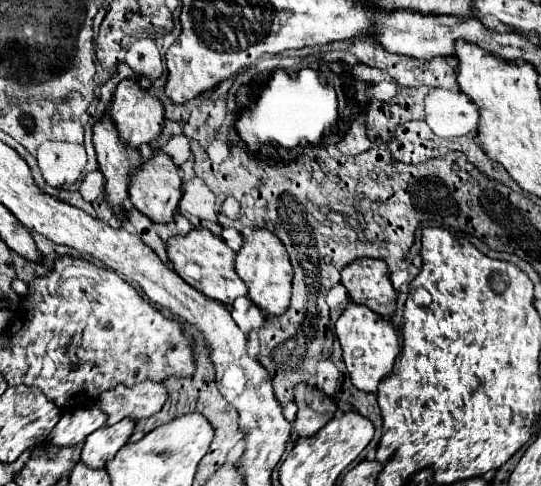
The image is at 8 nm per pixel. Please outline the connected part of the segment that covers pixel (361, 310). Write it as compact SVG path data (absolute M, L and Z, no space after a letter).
M349 302L341 318L337 320L337 338L343 348L343 360L353 386L357 386L363 392L377 392L377 384L393 370L395 358L401 350L397 330L363 304Z

